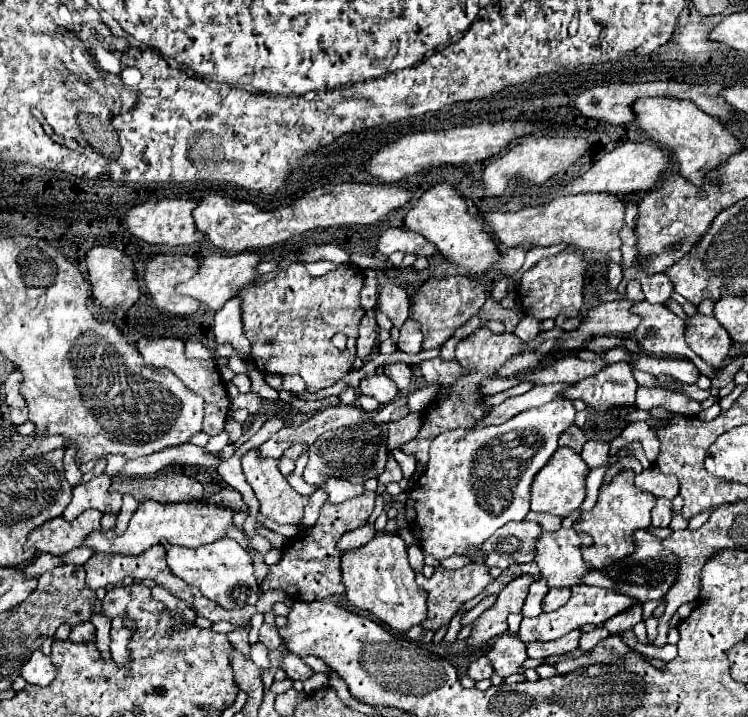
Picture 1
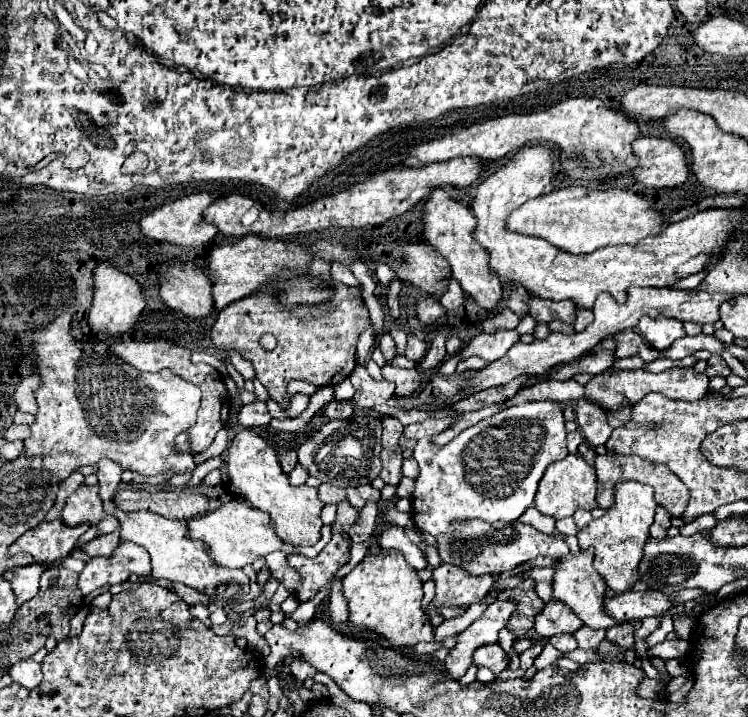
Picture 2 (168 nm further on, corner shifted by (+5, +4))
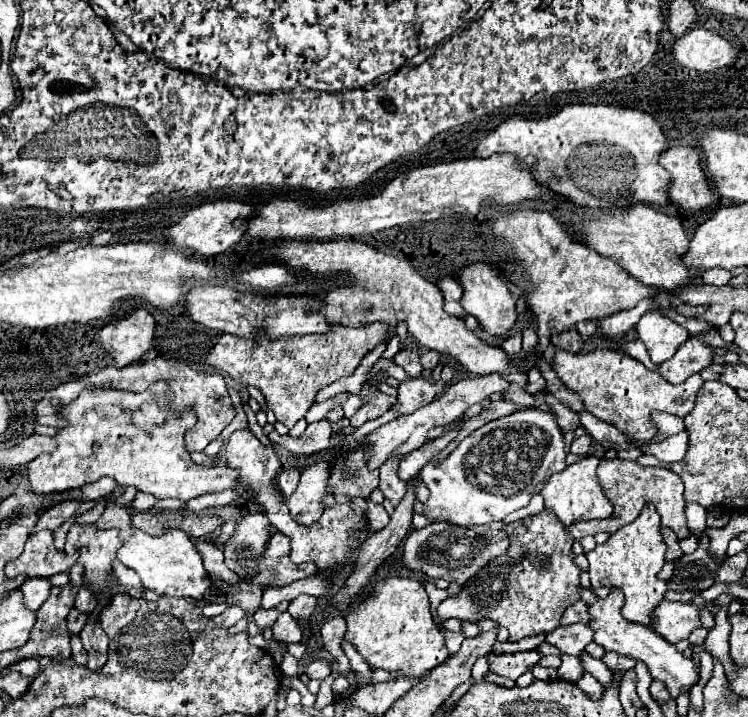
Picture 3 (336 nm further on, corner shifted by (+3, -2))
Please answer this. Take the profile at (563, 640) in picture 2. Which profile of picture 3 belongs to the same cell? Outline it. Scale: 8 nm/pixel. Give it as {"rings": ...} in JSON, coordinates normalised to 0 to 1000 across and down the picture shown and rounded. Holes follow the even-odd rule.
{"rings":[[[783,907],[775,909],[773,918],[775,918],[775,923],[781,926],[781,934],[789,937],[789,940],[794,940],[807,957],[816,957],[816,954],[818,954],[818,937],[813,937],[813,929],[810,929],[805,921],[789,915]]]}

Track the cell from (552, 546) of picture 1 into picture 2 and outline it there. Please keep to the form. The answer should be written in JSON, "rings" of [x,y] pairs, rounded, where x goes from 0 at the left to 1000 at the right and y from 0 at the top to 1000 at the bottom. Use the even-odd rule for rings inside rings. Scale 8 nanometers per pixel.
{"rings":[[[786,764],[781,770],[775,770],[773,775],[751,775],[746,781],[746,787],[741,789],[743,801],[741,801],[741,831],[746,837],[754,837],[754,842],[759,842],[770,859],[778,862],[778,868],[783,873],[789,873],[791,879],[813,879],[818,876],[818,870],[829,870],[824,862],[813,859],[807,854],[807,834],[810,834],[810,815],[807,806],[791,792],[791,781],[794,781],[794,764]]]}

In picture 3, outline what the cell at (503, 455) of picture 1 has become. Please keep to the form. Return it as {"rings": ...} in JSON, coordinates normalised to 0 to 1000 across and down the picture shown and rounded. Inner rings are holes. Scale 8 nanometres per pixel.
{"rings":[[[703,569],[687,575],[682,580],[666,583],[634,600],[594,642],[572,644],[561,656],[561,667],[575,683],[575,692],[567,700],[567,720],[578,728],[602,728],[618,736],[671,728],[682,714],[706,706],[709,695],[727,681],[733,667],[741,658],[751,658],[754,653],[757,653],[757,619],[741,577],[722,569]]]}

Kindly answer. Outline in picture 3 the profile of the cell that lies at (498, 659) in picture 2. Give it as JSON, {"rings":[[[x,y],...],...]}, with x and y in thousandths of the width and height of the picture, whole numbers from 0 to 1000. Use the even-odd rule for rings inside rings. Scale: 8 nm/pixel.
{"rings":[[[717,907],[690,909],[690,912],[663,912],[663,909],[655,909],[652,912],[652,926],[655,926],[655,934],[660,940],[690,948],[703,934],[709,934],[714,926],[719,926],[722,918],[725,915]]]}

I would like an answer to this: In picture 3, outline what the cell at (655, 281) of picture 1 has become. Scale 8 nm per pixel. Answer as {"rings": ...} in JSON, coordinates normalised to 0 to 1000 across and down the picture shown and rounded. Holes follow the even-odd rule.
{"rings":[[[952,374],[952,377],[947,377],[947,379],[939,385],[939,393],[941,393],[941,396],[952,396],[952,399],[971,399],[976,385],[979,385],[979,382],[976,382],[973,377]]]}

